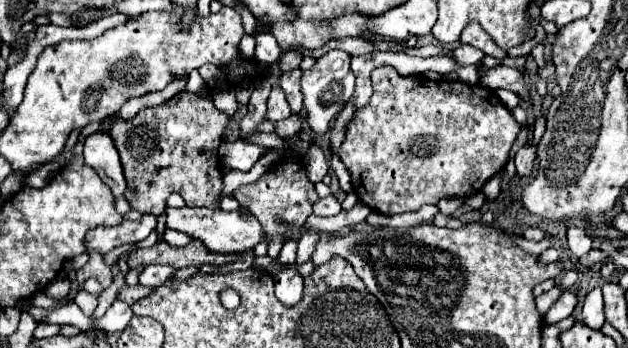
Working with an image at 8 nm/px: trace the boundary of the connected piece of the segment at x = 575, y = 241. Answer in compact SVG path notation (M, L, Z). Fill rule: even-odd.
M582 227L568 229L568 247L576 257L584 257L592 249L592 237Z

